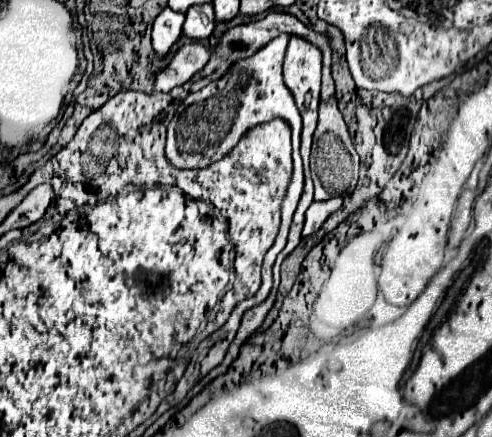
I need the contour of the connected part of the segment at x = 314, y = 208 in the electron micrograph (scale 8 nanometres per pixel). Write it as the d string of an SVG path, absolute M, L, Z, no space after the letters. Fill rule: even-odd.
M333 196L331 200L325 202L313 202L307 212L305 212L305 224L303 224L303 236L309 236L313 232L317 232L321 228L321 224L335 212L339 210L343 204L341 196Z

